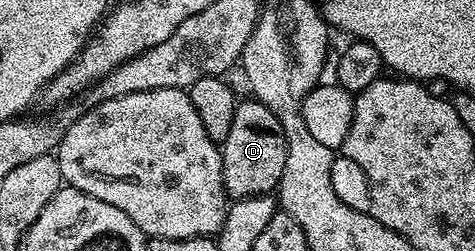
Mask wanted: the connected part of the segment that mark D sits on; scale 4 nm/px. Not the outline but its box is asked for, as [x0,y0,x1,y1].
[221,99,287,201]

